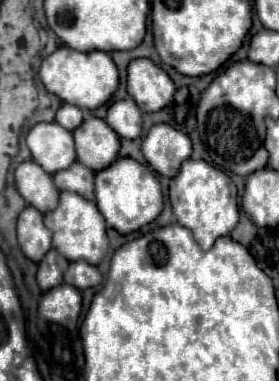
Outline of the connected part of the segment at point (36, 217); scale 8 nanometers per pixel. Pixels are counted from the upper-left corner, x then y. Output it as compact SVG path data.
M25 207L17 221L19 245L27 259L39 263L51 249L51 231L43 223L43 213L35 207Z

